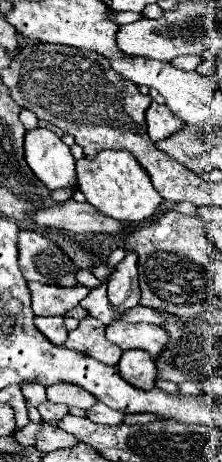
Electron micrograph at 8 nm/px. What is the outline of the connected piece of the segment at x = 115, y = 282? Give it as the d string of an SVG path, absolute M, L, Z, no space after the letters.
M127 251L125 259L117 265L115 273L107 283L109 303L117 315L139 305L139 283L137 283L137 255Z

